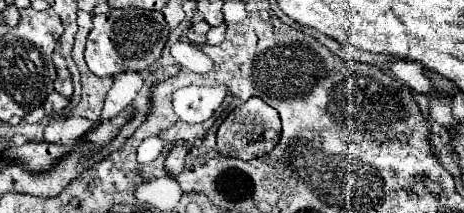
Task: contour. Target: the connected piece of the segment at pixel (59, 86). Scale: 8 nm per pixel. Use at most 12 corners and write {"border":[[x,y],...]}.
{"border":[[63,67],[57,69],[55,91],[71,97],[73,83],[71,73]]}

